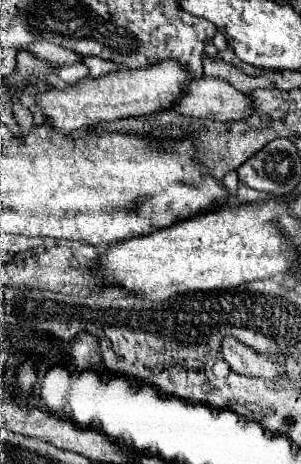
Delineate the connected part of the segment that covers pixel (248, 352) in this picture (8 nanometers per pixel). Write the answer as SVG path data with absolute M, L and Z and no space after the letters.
M235 337L223 339L221 353L229 363L231 371L245 377L263 377L273 381L277 375L283 373L283 365L279 357L259 353Z

